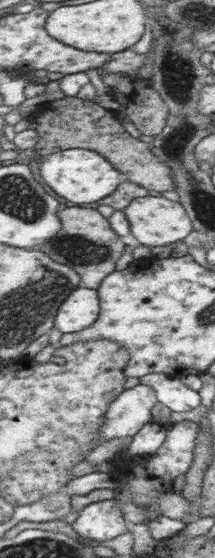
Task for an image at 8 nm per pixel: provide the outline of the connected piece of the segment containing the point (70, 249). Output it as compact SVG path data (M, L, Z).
M78 206L64 208L59 213L63 225L63 231L44 244L38 250L44 251L56 261L71 265L83 277L82 286L97 289L102 285L104 279L116 270L118 257L126 250L126 244L122 242L119 234L112 229L109 219L104 218L98 210L93 207Z

